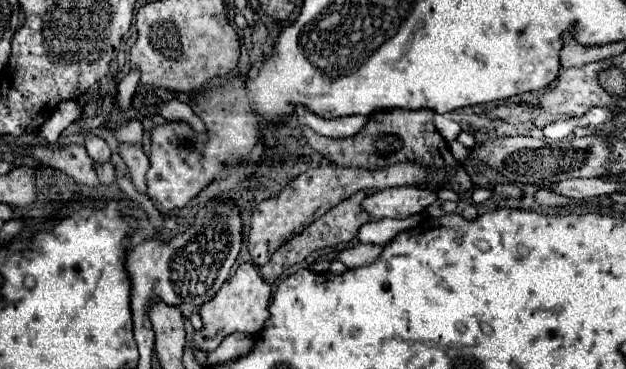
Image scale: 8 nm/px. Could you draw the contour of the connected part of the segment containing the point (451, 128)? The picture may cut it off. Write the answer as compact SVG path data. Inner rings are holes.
M436 116L436 130L440 134L460 134L462 132L462 126L446 116Z

